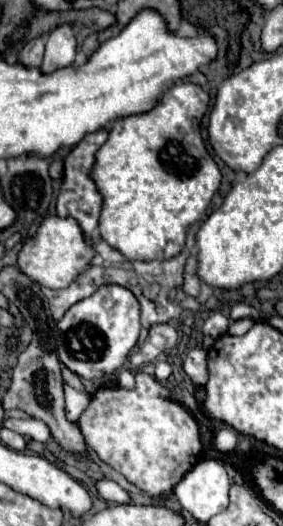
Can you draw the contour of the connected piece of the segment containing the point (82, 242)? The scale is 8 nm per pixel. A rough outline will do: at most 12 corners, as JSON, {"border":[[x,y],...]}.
{"border":[[69,217],[43,219],[17,265],[65,289],[91,265],[93,245]]}

